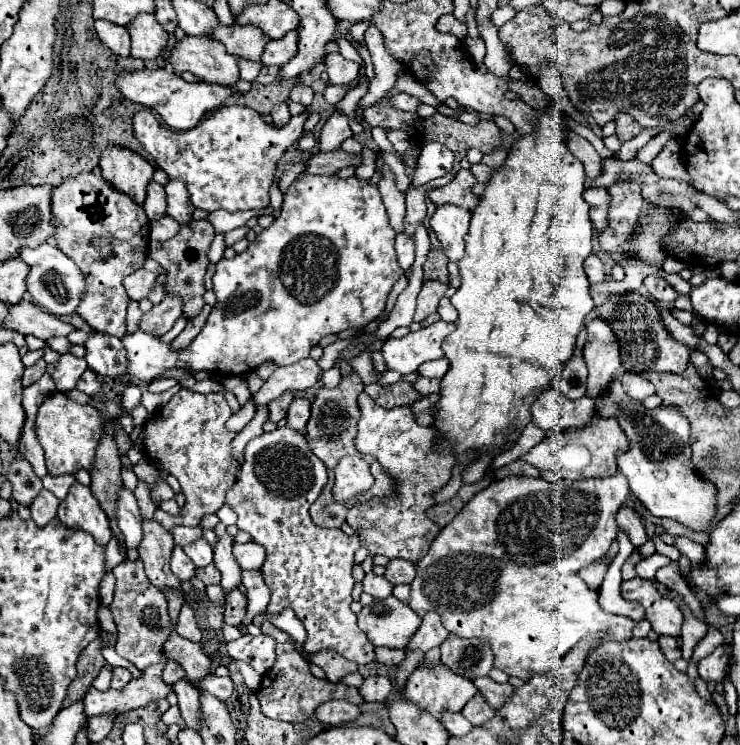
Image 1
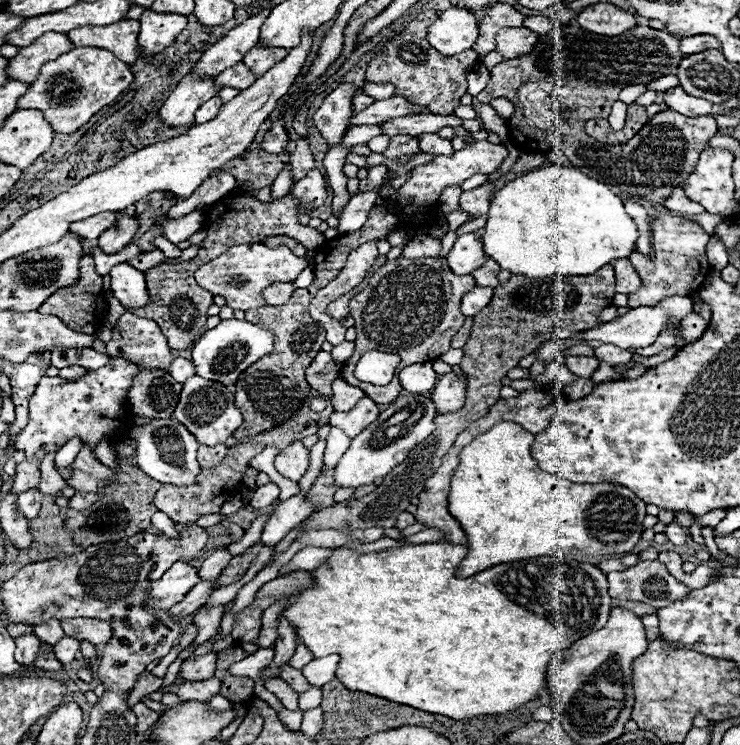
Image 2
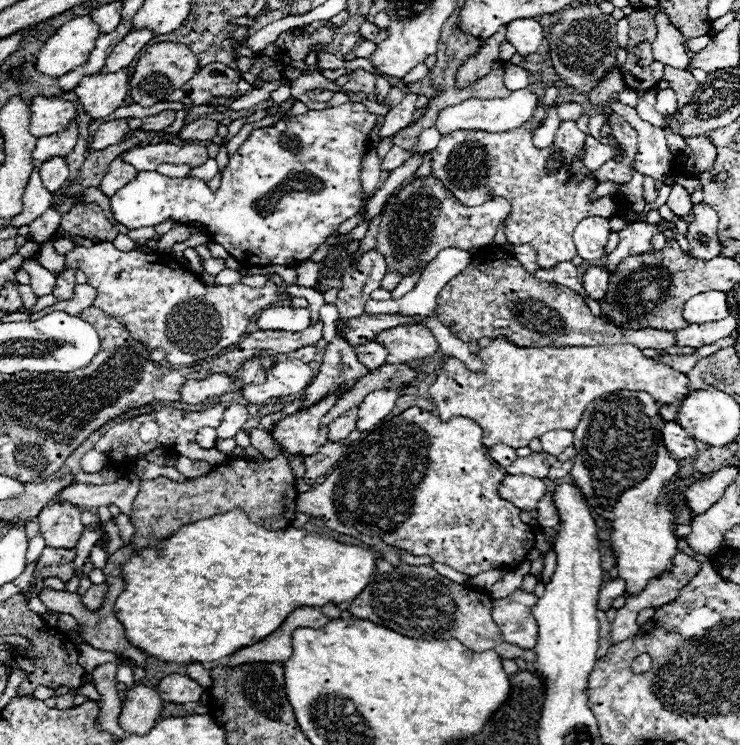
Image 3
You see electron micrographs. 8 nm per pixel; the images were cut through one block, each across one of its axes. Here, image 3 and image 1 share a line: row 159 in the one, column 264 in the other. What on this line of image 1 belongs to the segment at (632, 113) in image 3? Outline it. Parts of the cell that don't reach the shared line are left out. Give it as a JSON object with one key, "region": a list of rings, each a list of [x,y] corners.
{"region":[[[242,634],[238,640],[226,644],[232,658],[250,664],[258,674],[264,674],[276,662],[276,642],[270,636]]]}

